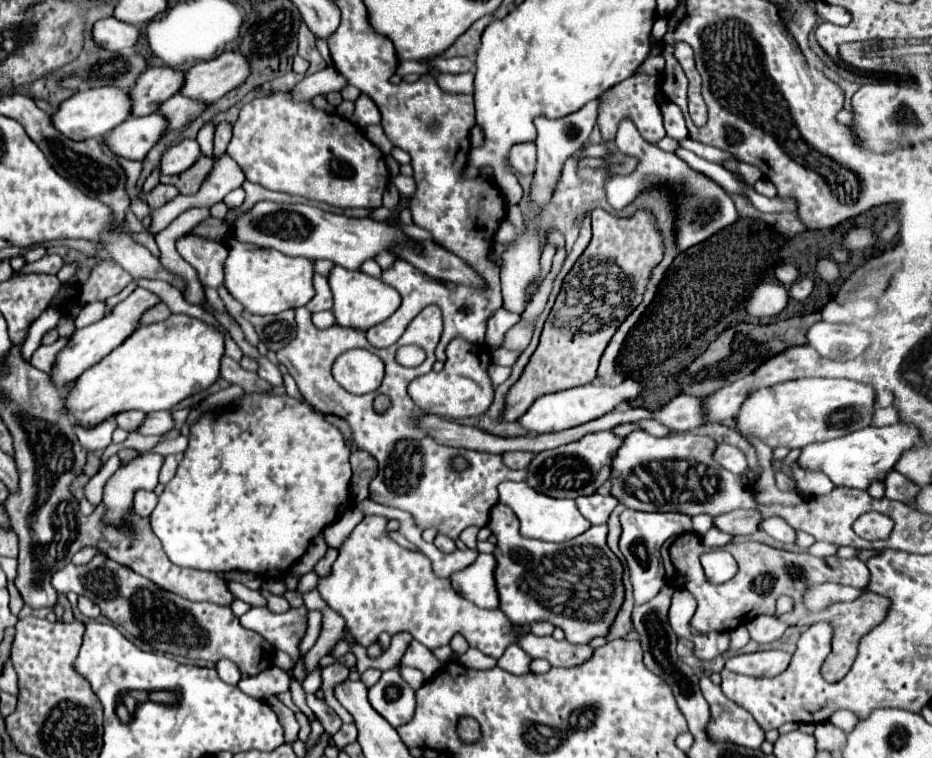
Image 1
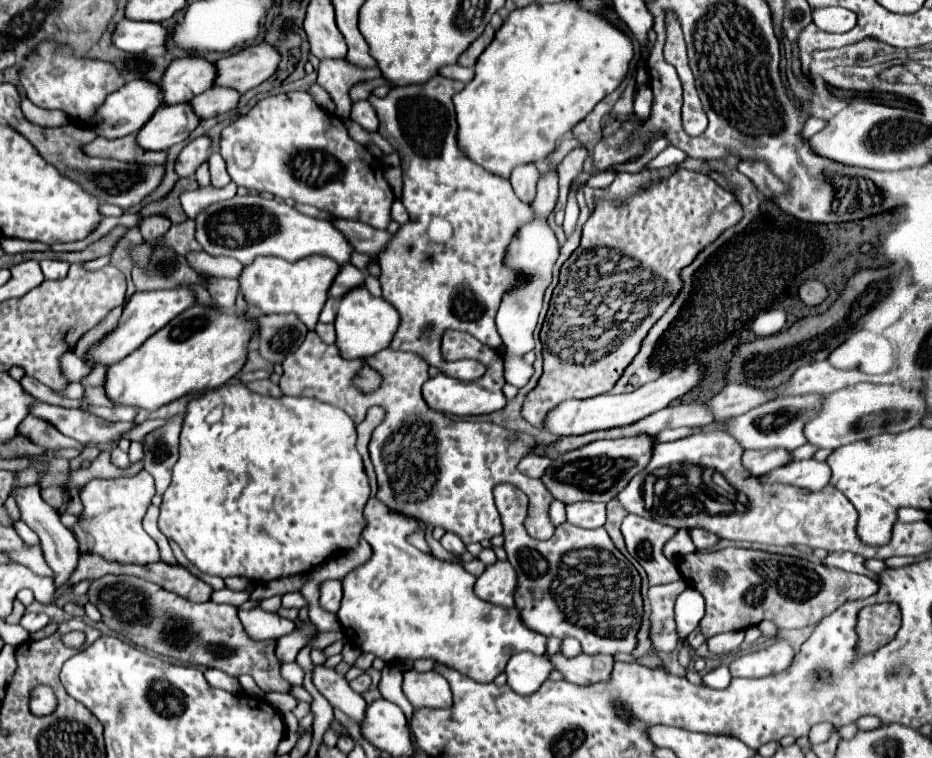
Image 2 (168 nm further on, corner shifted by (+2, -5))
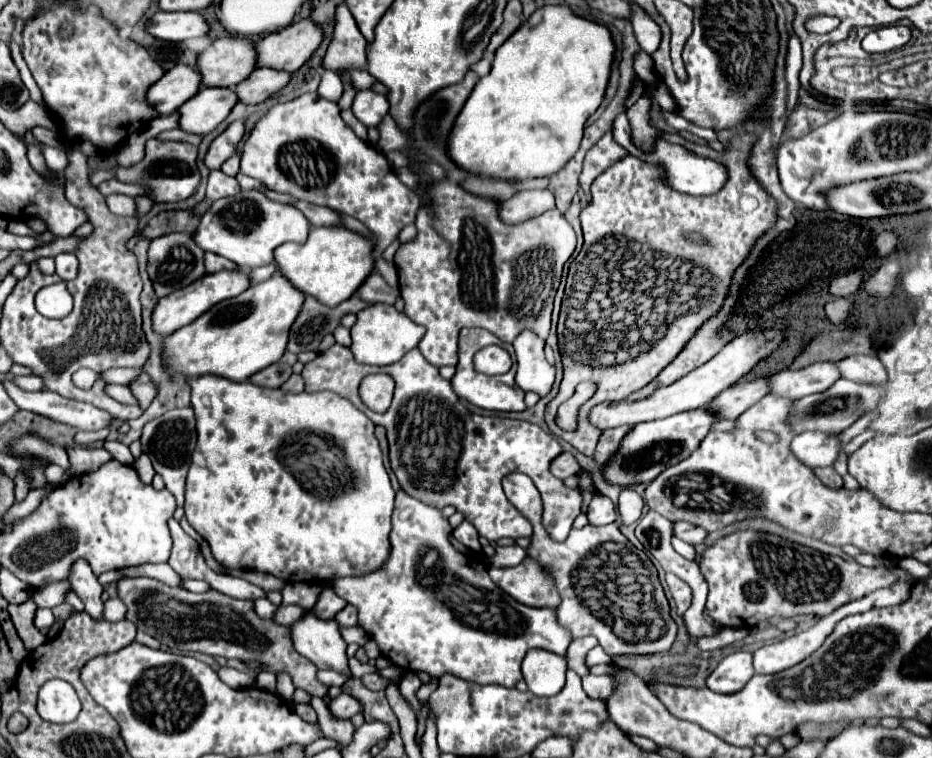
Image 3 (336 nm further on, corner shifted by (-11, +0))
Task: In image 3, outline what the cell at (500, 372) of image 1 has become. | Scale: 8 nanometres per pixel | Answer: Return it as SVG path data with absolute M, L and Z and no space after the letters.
M523 330L513 342L517 354L517 376L515 382L525 392L537 392L545 396L555 380L555 368L545 360L545 340L533 330Z

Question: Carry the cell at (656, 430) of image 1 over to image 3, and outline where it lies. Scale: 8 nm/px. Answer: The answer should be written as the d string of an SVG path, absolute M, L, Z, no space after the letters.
M837 380L831 388L825 392L809 394L793 402L793 410L789 414L789 424L795 434L807 432L807 430L817 430L825 434L837 434L851 426L855 420L859 420L863 414L871 412L877 406L877 400L881 398L881 386L875 384L857 384L851 380Z

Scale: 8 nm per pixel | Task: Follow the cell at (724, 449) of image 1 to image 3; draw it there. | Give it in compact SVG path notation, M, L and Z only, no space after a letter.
M805 432L801 436L795 436L789 448L793 456L809 468L831 466L837 454L841 452L837 434L821 436L821 432Z

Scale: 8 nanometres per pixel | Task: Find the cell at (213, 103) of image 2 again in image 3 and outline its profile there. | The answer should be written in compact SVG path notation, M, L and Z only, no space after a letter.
M257 68L241 84L233 88L241 104L265 102L271 94L281 90L289 82L289 74L273 72L271 68Z

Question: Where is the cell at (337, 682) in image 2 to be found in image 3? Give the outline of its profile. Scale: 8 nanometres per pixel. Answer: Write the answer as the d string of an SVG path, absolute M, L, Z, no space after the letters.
M307 612L305 618L291 626L291 632L297 652L309 658L319 670L335 670L351 678L345 654L347 644L335 620L321 620L313 612Z

